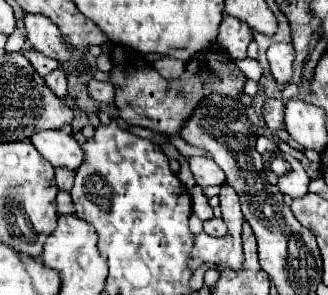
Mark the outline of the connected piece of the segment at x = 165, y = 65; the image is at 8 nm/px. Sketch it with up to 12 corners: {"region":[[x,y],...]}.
{"region":[[162,58],[154,68],[166,78],[178,78],[186,62],[176,58]]}

